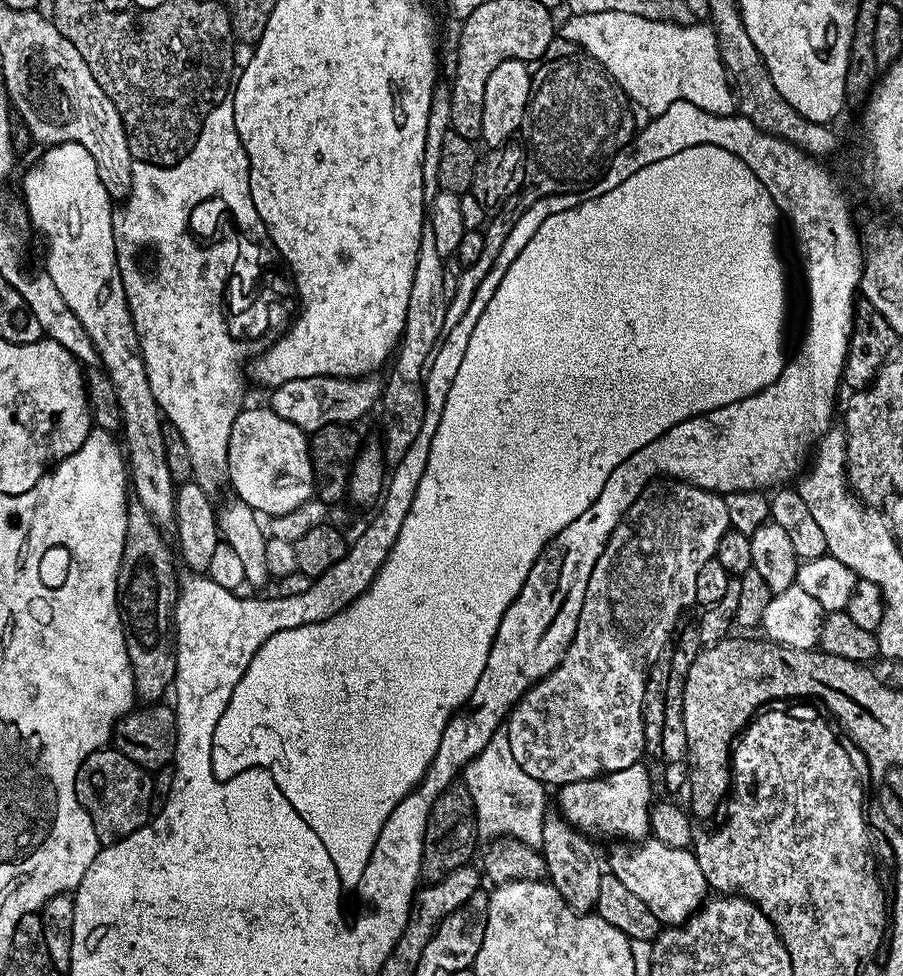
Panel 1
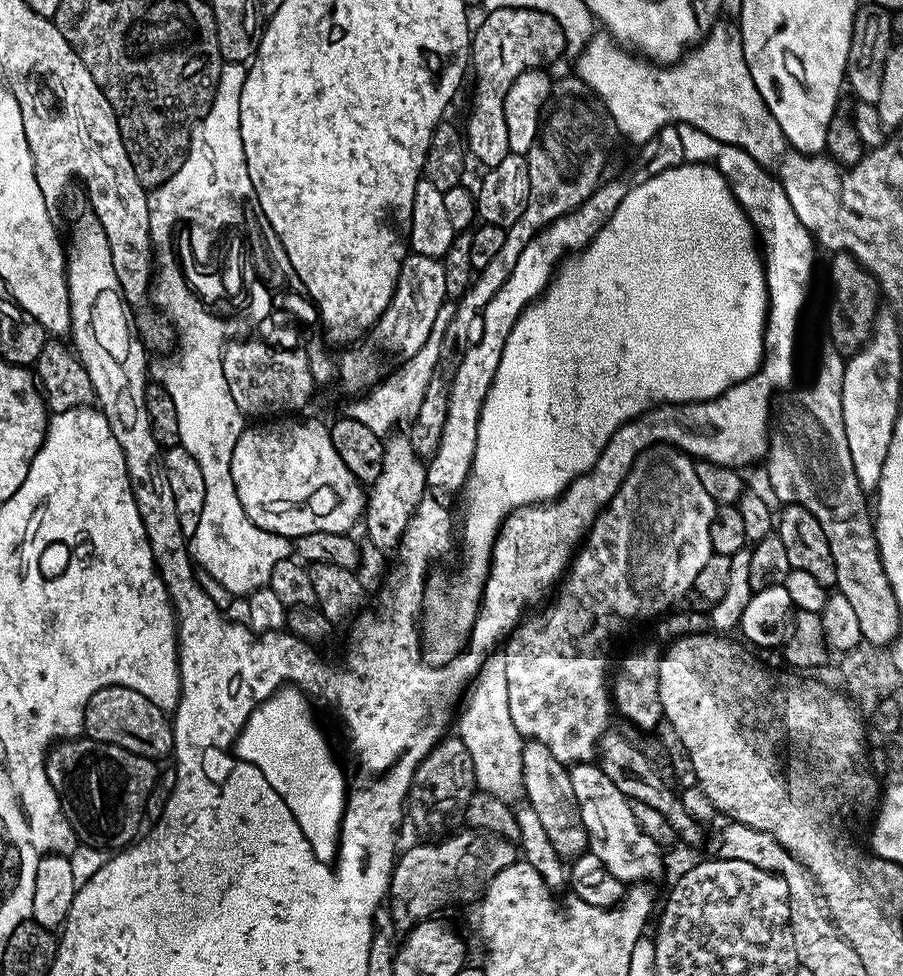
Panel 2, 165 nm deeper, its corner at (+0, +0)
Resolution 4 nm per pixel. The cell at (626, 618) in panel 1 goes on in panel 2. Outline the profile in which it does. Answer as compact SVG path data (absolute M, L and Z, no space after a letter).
M655 444L640 453L614 498L592 523L563 577L564 589L545 610L540 625L536 628L531 618L525 619L503 645L510 718L525 741L542 742L565 766L597 759L600 740L610 728L608 719L614 716L607 672L608 647L623 624L659 617L695 589L702 565L714 554L710 546L710 518L714 518L717 507L698 482L693 457L687 452L670 444Z

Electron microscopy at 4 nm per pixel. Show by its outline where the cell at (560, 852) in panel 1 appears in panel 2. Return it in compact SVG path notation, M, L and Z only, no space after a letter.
M529 740L522 750L522 774L524 775L523 795L528 796L527 807L538 814L550 843L558 850L561 860L571 862L588 851L588 835L574 798L574 786L570 783L570 771L542 742Z

